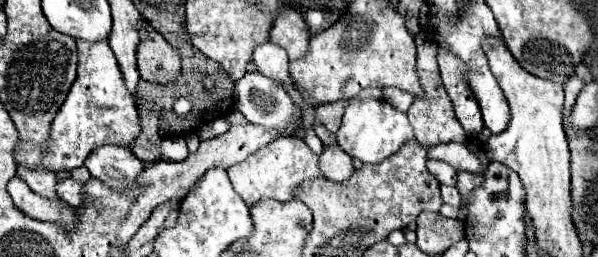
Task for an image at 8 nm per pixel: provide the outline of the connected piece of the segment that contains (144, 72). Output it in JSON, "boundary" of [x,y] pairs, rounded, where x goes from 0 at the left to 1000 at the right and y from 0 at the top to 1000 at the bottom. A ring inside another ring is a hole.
{"boundary":[[[249,121],[249,152],[232,167],[229,253],[236,307],[253,323],[289,323],[303,292],[303,222],[269,128]]]}

